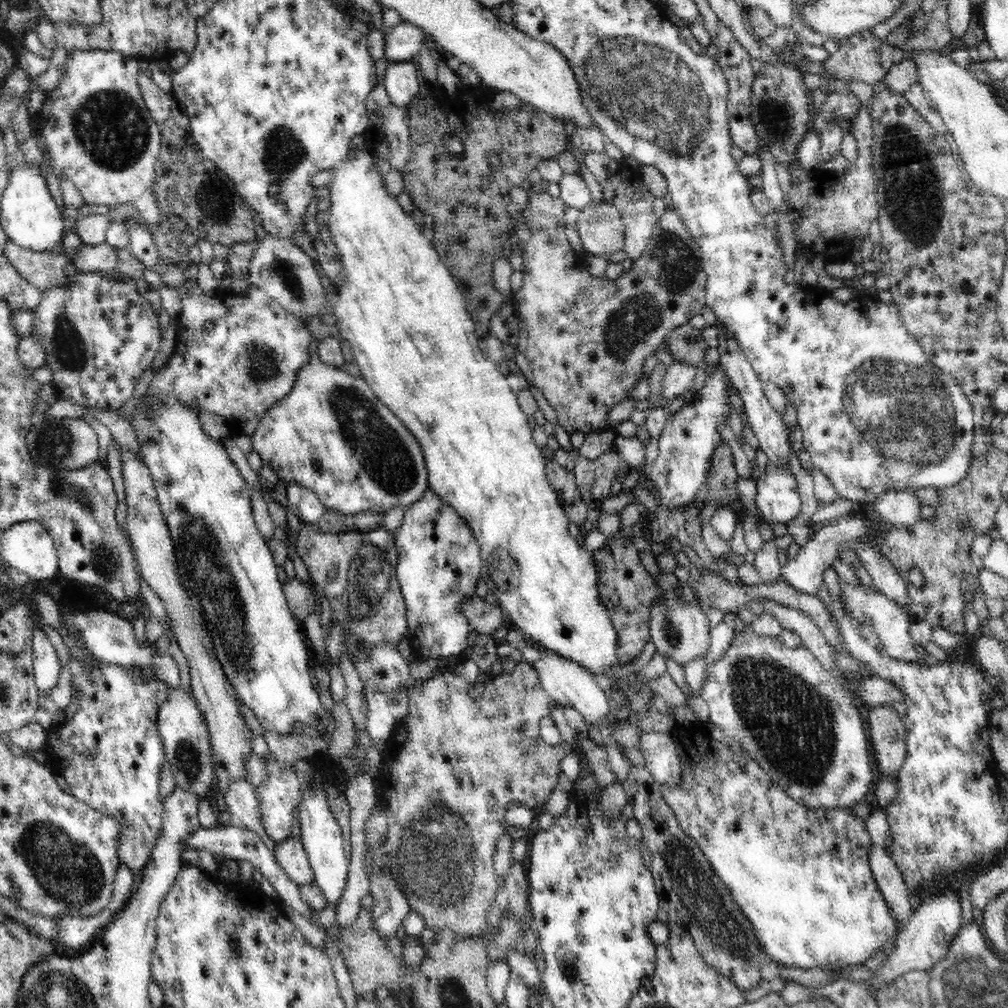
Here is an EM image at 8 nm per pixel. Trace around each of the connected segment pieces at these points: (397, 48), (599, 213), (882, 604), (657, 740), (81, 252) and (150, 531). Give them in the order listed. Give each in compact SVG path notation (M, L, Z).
M399 23L388 29L384 35L386 60L390 62L412 62L418 58L423 45L431 40L425 30L412 23Z
M592 201L580 209L578 234L586 254L608 256L624 251L624 223L611 202Z
M844 584L844 612L852 614L854 620L862 620L864 616L868 616L874 624L874 631L878 633L878 641L884 644L884 648L888 650L888 654L897 661L914 662L918 660L918 653L915 651L913 640L908 634L909 624L915 622L916 617L906 606L900 606L898 602L892 602L890 598L886 598L880 591L874 593L867 585L864 588L850 588L848 584Z
M640 732L640 762L661 784L672 786L680 782L680 759L671 735L660 732Z
M108 243L82 244L71 252L71 259L80 273L115 273L118 262L117 248Z
M128 448L120 451L122 461L122 476L126 499L126 524L128 525L129 540L133 546L135 559L144 580L161 598L167 615L171 620L180 650L184 653L190 669L191 692L194 700L204 715L213 748L213 767L216 776L216 790L224 795L228 786L236 780L248 780L248 773L244 767L246 754L252 750L250 740L252 731L244 716L240 714L241 698L232 688L232 683L225 677L220 661L216 660L213 652L212 637L208 636L204 617L200 613L200 597L196 593L188 593L184 585L180 585L177 576L176 557L173 556L173 539L166 526L164 515L160 510L158 495L145 462L141 462Z

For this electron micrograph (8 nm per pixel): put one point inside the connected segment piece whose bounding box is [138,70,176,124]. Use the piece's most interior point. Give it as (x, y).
(158, 101)

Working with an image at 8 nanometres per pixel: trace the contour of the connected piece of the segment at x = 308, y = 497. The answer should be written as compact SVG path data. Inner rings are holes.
M287 484L286 494L287 508L292 509L302 522L316 525L327 511L316 493L304 486Z

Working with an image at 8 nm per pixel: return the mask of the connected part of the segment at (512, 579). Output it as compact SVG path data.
M364 150L358 158L350 158L344 164L334 164L334 182L330 184L330 214L328 214L328 229L332 233L332 241L336 242L338 250L342 252L344 260L344 286L340 290L340 298L336 305L336 328L342 334L342 340L348 340L348 344L353 351L353 360L359 366L364 380L371 387L374 395L388 406L388 409L412 432L412 435L419 442L426 462L427 481L429 488L434 491L445 503L448 503L460 517L468 524L474 537L481 546L481 578L486 581L489 592L496 595L497 603L504 608L510 616L511 625L518 627L524 638L532 640L545 648L555 652L558 656L580 665L590 673L605 676L607 671L619 666L618 653L618 633L614 631L614 623L608 615L606 605L600 599L598 591L598 569L594 563L594 553L588 551L580 537L574 539L569 532L569 519L566 515L566 506L562 503L559 492L556 492L548 477L546 477L547 459L542 456L541 449L535 444L532 438L532 428L530 428L527 415L517 400L516 392L512 391L506 375L500 371L498 365L486 358L479 347L479 340L474 330L474 321L467 311L466 301L463 298L460 287L455 278L445 264L440 260L438 251L434 248L433 242L422 233L422 227L416 224L412 214L406 214L398 200L394 196L388 196L384 190L382 174L378 174L372 168L374 154L372 150Z

